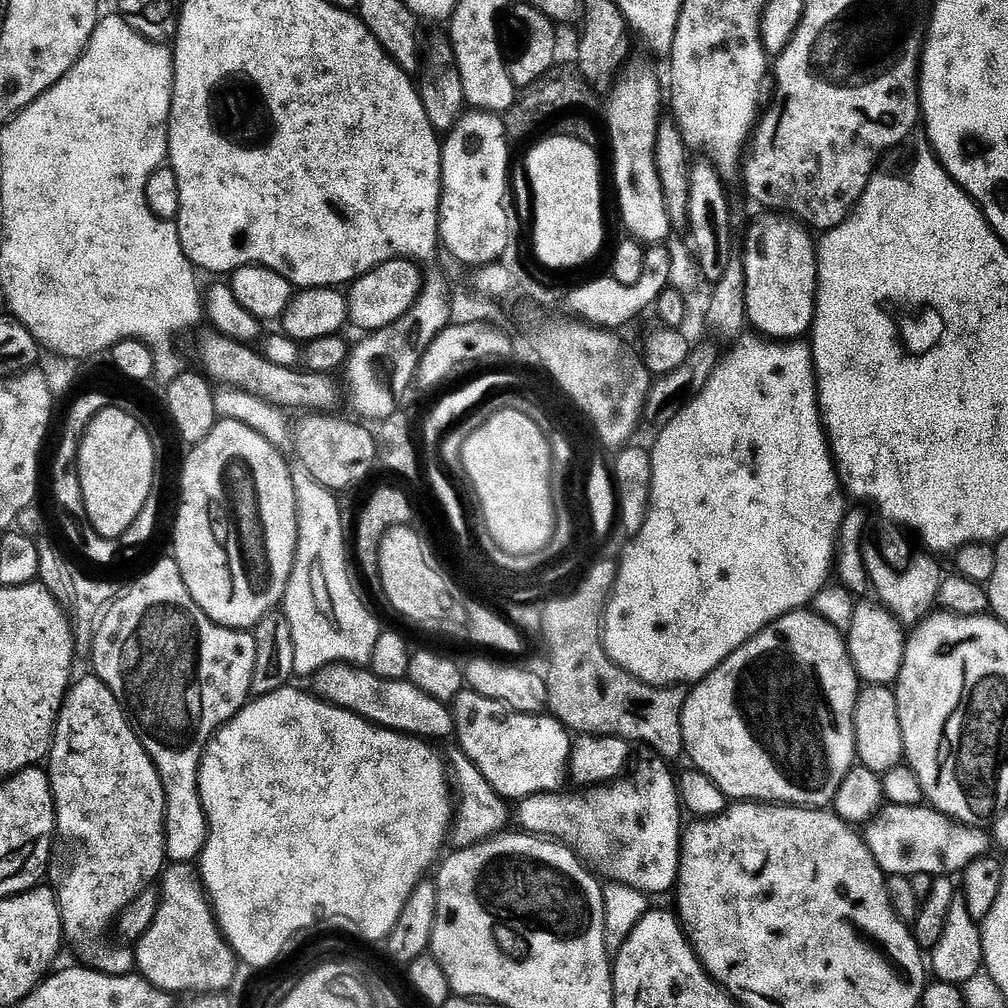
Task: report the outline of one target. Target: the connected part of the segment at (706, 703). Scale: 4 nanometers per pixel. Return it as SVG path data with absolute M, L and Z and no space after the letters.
M768 627L750 637L734 654L730 654L730 658L723 660L705 680L699 681L689 691L682 710L684 752L692 759L689 760L691 767L708 775L729 801L799 806L804 801L804 792L788 788L788 784L776 776L776 768L768 764L768 756L764 756L764 752L752 744L752 736L744 732L744 724L740 724L740 716L736 716L736 704L732 704L732 692L736 692L736 676L740 676L740 668L744 668L752 656L760 656L764 648L768 648Z

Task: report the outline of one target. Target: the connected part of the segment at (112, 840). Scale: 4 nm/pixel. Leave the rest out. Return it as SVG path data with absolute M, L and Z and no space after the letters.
M95 674L79 680L69 687L64 698L64 707L56 719L52 750L46 757L48 781L52 784L52 797L56 803L50 884L58 890L64 939L80 951L84 959L81 961L107 976L127 976L136 968L135 951L131 947L115 948L112 944L104 944L104 935L140 892L165 871L164 787L154 762L136 737L115 694Z

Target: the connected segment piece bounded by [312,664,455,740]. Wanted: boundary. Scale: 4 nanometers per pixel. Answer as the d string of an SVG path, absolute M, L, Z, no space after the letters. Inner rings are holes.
M328 664L312 678L313 693L338 708L355 712L364 720L382 728L402 732L404 735L419 736L424 740L448 739L455 733L451 707L434 699L412 684L408 679L390 680L375 675L364 666L352 664Z

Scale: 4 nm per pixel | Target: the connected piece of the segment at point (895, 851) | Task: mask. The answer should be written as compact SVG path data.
M888 804L883 812L867 827L866 843L872 857L880 863L885 874L893 876L928 875L928 878L963 873L975 860L989 855L990 836L983 827L961 824L951 820L931 806L911 808Z

